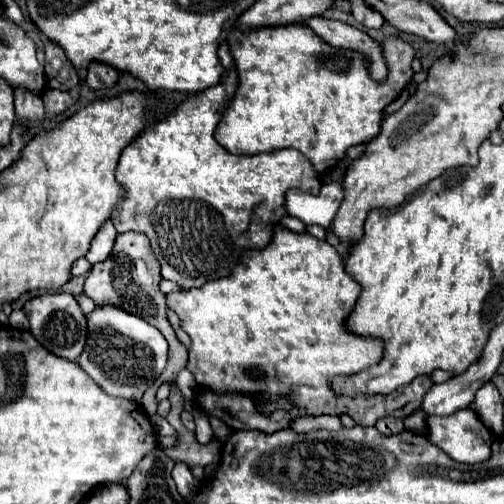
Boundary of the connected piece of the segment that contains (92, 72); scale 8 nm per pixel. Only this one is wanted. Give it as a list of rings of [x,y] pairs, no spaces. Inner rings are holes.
[[[92,62],[88,66],[88,76],[86,76],[86,82],[90,88],[102,88],[102,86],[112,86],[114,82],[118,80],[118,72],[116,68],[108,66],[108,64],[102,64],[102,62]]]

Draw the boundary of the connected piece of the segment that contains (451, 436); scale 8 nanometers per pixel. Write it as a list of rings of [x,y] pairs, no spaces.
[[[470,408],[450,416],[428,416],[428,438],[456,462],[482,462],[490,456],[492,432],[478,420]]]

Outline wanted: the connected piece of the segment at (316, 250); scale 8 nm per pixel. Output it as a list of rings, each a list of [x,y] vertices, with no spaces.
[[[276,226],[272,242],[262,252],[244,252],[240,264],[232,270],[228,278],[220,278],[204,284],[202,288],[190,288],[172,292],[166,296],[168,306],[178,314],[182,330],[190,336],[190,360],[186,368],[194,374],[194,380],[216,392],[250,392],[260,394],[258,398],[266,404],[268,412],[290,410],[300,402],[302,416],[320,414],[348,414],[360,426],[374,426],[378,418],[394,416],[408,418],[424,394],[434,386],[430,376],[418,376],[408,386],[394,390],[386,396],[358,394],[358,396],[338,396],[330,380],[334,376],[354,376],[358,372],[376,366],[384,356],[384,340],[372,336],[354,336],[348,330],[348,318],[362,294],[362,286],[346,274],[344,262],[338,252],[326,242],[318,240],[306,232],[296,234],[288,228]]]

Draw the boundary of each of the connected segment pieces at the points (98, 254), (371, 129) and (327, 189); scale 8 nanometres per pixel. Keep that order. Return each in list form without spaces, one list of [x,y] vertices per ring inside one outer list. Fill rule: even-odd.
[[[108,220],[108,224],[104,224],[104,228],[100,228],[100,232],[94,236],[92,246],[90,246],[88,254],[86,254],[86,260],[90,260],[90,264],[104,262],[110,256],[112,248],[114,248],[116,236],[118,236],[118,232],[114,230],[112,222]]]
[[[308,24],[260,28],[248,34],[236,32],[236,28],[232,28],[228,32],[228,44],[236,60],[240,84],[232,104],[228,106],[216,128],[214,138],[218,140],[218,144],[228,152],[242,156],[270,152],[276,148],[296,148],[308,156],[308,160],[320,174],[338,166],[348,148],[366,144],[378,136],[384,108],[400,96],[400,92],[414,76],[412,60],[416,58],[416,50],[400,36],[386,36],[382,42],[382,56],[388,66],[388,76],[384,82],[370,78],[364,54],[354,50],[336,50],[324,44],[308,28]]]
[[[342,180],[324,184],[318,196],[312,196],[298,188],[290,188],[286,192],[288,214],[302,220],[304,224],[320,224],[322,228],[328,228],[332,224],[332,218],[338,212],[340,202],[342,202],[340,182]]]

